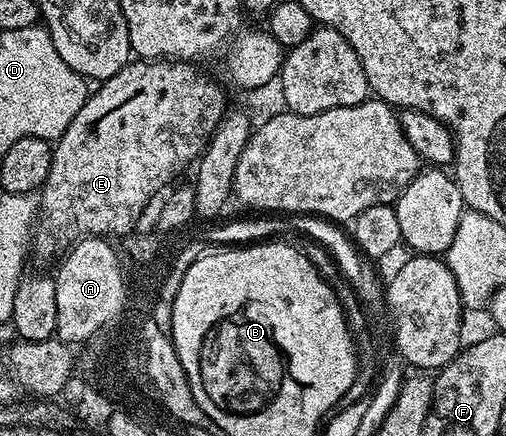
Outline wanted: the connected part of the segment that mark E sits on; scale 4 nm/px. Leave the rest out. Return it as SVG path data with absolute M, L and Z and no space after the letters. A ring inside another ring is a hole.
M140 59L138 62L129 62L117 74L113 74L107 80L98 85L99 88L88 95L87 101L77 110L77 118L69 122L69 126L58 140L54 141L53 151L51 153L51 169L47 175L47 181L43 184L41 191L38 193L39 214L37 223L33 229L33 248L39 251L43 256L51 256L54 252L62 253L71 247L76 238L88 236L98 236L100 238L122 238L136 227L139 215L143 212L143 207L158 194L162 193L168 187L167 183L186 166L187 163L194 161L196 157L206 148L208 140L219 127L219 123L225 115L223 108L223 92L207 76L202 76L198 72L196 65L191 62L181 60L145 60Z

